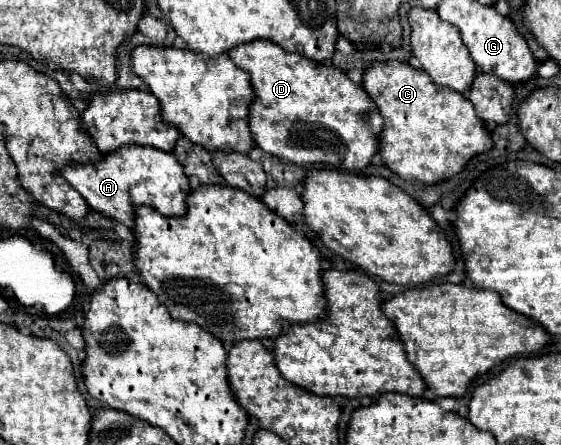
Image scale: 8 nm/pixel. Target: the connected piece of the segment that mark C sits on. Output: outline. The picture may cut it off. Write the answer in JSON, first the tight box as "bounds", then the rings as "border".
{"bounds":[364,61,494,183],"border":[[[398,61],[376,63],[364,73],[364,89],[390,123],[380,137],[380,157],[406,181],[442,183],[458,175],[474,155],[494,147],[484,121],[474,113],[474,105],[462,93],[436,85],[422,69]]]}

